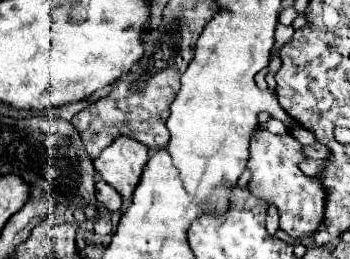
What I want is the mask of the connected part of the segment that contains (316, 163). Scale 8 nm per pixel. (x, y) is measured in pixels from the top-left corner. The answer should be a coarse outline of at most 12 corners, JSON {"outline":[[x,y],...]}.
{"outline":[[305,159],[300,169],[315,176],[324,170],[327,159]]}

